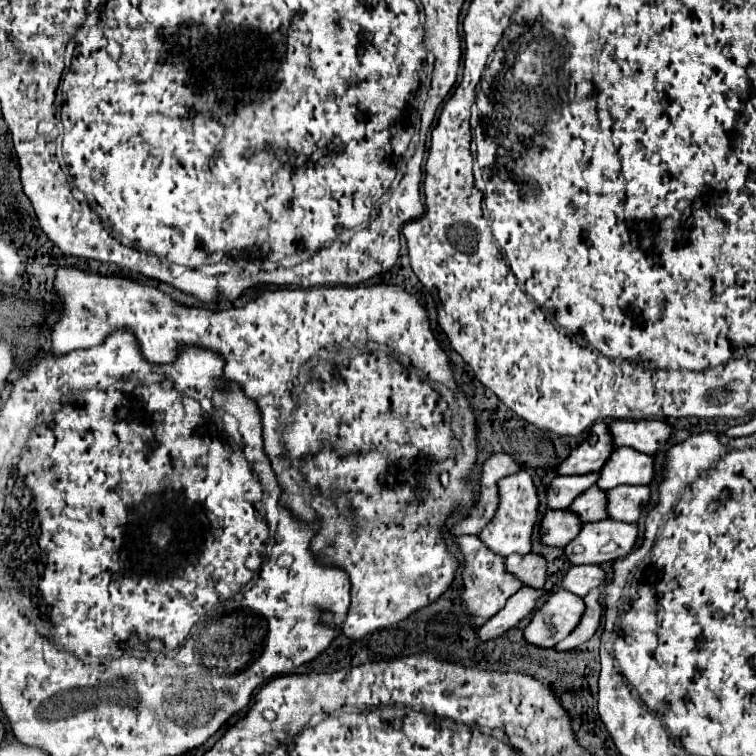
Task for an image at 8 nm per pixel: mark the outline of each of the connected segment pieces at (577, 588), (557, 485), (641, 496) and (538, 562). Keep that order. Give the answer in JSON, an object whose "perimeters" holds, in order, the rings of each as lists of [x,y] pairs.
{"perimeters":[[[[588,564],[588,566],[572,566],[564,580],[562,580],[562,588],[570,590],[578,596],[588,594],[592,588],[598,588],[600,584],[604,584],[606,580],[606,570],[598,564]]],[[[600,474],[582,476],[556,476],[548,488],[548,508],[568,508],[584,490],[598,482]]],[[[616,486],[608,490],[608,514],[622,522],[636,522],[648,502],[648,486]]],[[[528,552],[528,554],[510,554],[506,558],[508,572],[516,574],[524,582],[524,586],[542,588],[548,580],[548,560],[542,554]]]]}

